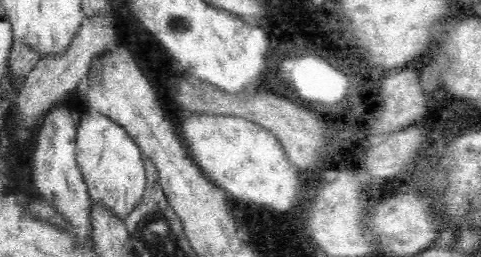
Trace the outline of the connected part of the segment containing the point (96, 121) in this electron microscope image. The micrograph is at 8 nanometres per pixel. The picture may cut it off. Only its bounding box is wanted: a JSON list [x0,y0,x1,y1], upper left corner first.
[76,115,146,219]

